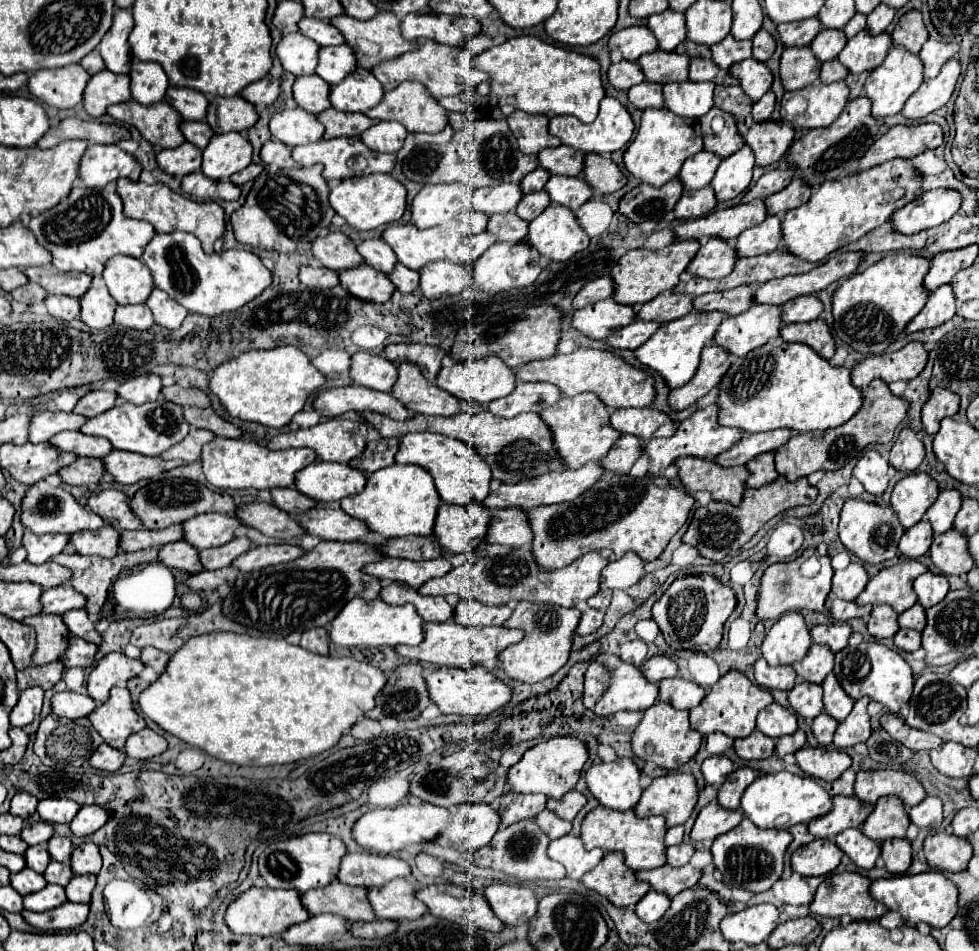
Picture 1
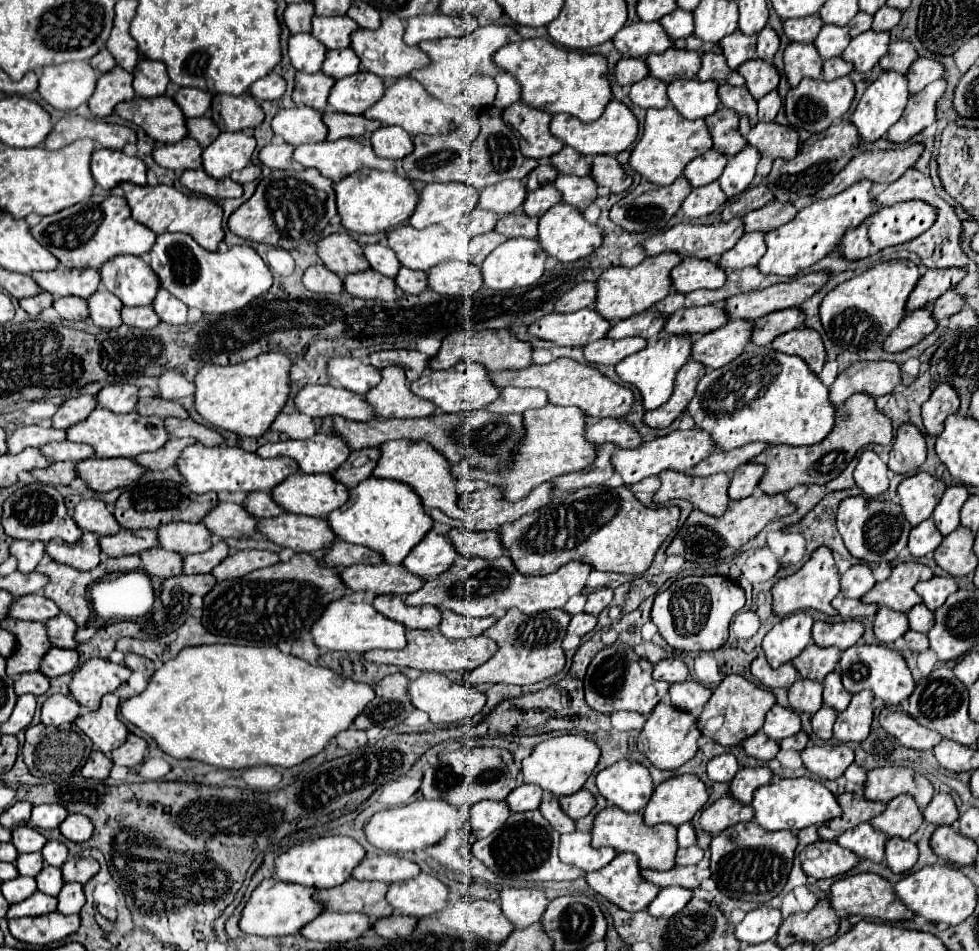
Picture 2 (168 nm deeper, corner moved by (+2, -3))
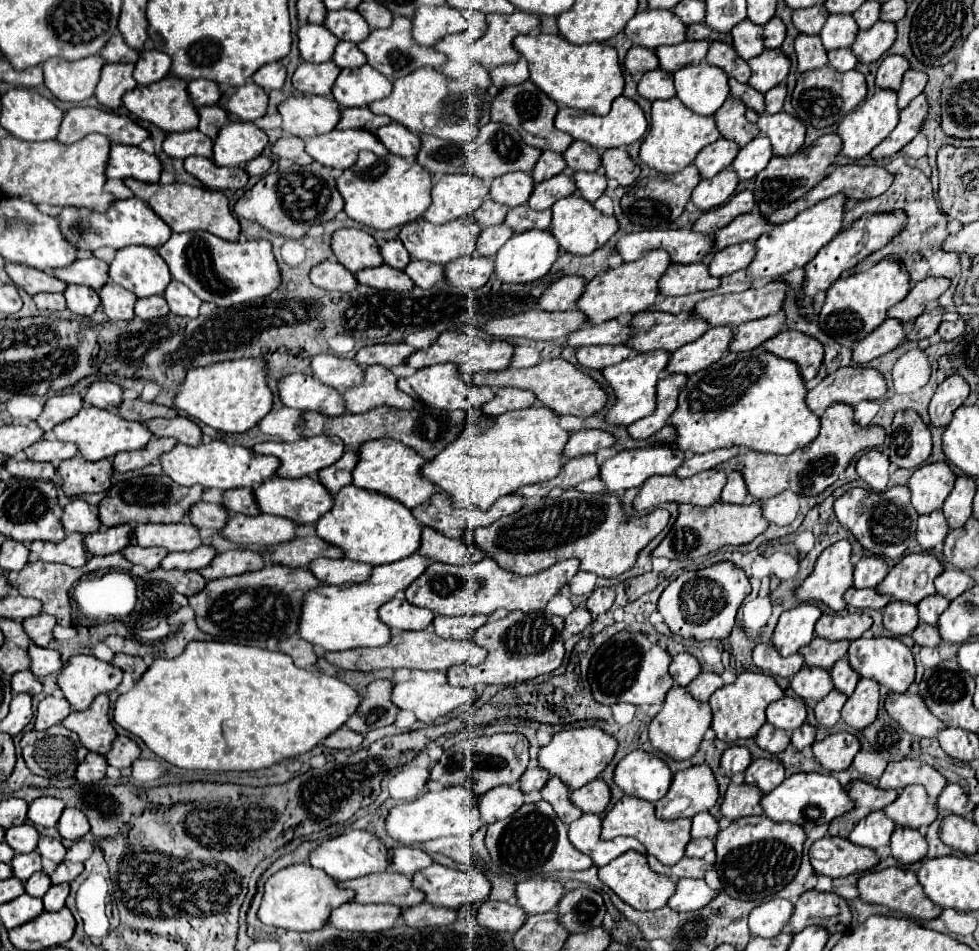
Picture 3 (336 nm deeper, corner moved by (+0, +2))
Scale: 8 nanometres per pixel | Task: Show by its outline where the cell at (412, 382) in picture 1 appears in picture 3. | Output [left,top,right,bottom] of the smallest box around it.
[343,365,415,413]

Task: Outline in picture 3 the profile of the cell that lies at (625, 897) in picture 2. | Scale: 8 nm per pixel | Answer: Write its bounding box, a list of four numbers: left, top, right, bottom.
[599,851,675,911]

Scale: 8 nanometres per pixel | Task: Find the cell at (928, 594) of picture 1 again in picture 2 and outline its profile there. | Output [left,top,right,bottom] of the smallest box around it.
[915,576,957,610]

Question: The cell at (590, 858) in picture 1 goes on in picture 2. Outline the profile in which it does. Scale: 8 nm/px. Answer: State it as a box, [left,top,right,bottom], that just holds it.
[559,832,615,872]

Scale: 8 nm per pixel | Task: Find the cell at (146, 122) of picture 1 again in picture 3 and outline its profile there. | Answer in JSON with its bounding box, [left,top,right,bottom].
[123,77,199,133]

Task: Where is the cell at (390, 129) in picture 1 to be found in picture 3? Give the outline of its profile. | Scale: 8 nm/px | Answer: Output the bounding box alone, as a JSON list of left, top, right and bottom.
[377,123,421,159]

